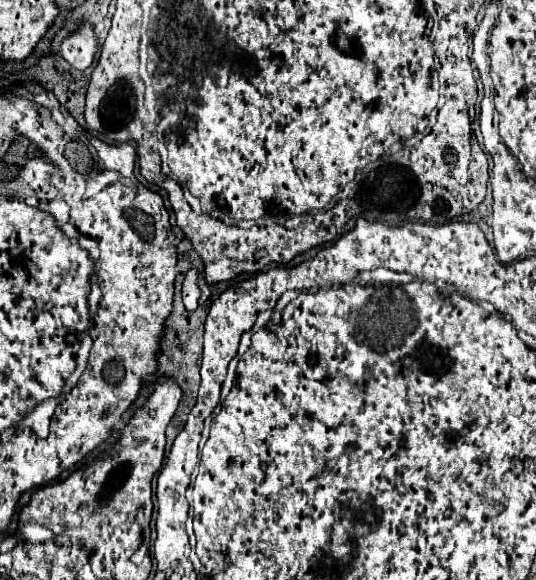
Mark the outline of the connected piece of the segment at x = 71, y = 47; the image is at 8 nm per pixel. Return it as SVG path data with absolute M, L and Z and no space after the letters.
M88 23L82 25L78 31L70 33L70 37L66 37L62 43L62 57L80 71L90 67L90 63L94 61L94 53L96 53L94 35L96 33L92 31L92 27Z

